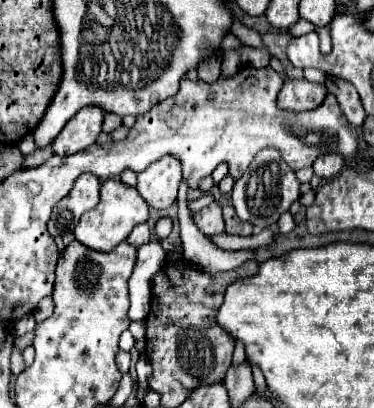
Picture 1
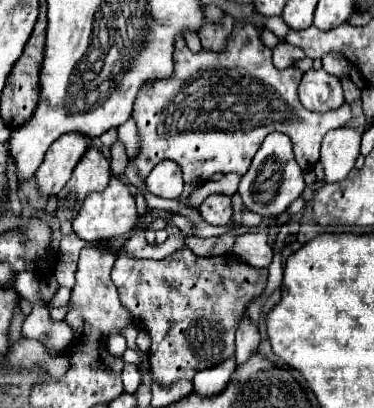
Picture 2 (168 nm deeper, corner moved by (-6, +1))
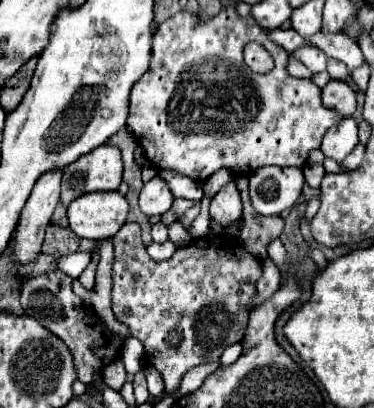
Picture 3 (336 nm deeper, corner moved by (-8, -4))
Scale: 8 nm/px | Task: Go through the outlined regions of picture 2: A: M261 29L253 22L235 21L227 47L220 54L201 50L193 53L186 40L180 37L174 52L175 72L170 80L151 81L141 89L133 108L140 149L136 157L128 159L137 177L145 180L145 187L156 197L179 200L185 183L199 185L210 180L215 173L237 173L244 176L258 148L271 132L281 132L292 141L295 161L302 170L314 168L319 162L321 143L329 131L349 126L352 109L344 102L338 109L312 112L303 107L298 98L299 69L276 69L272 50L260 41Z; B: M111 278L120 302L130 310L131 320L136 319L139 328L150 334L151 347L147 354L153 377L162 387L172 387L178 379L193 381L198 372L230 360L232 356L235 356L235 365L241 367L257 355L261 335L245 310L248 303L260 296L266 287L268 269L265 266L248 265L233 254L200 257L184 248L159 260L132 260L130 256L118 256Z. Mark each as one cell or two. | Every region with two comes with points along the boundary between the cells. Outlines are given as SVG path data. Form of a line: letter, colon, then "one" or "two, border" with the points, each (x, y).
A: two, border (145, 179), (149, 171), (160, 160), (167, 158), (173, 160), (181, 169), (185, 182)
B: two, border (245, 311), (234, 334), (235, 355)

